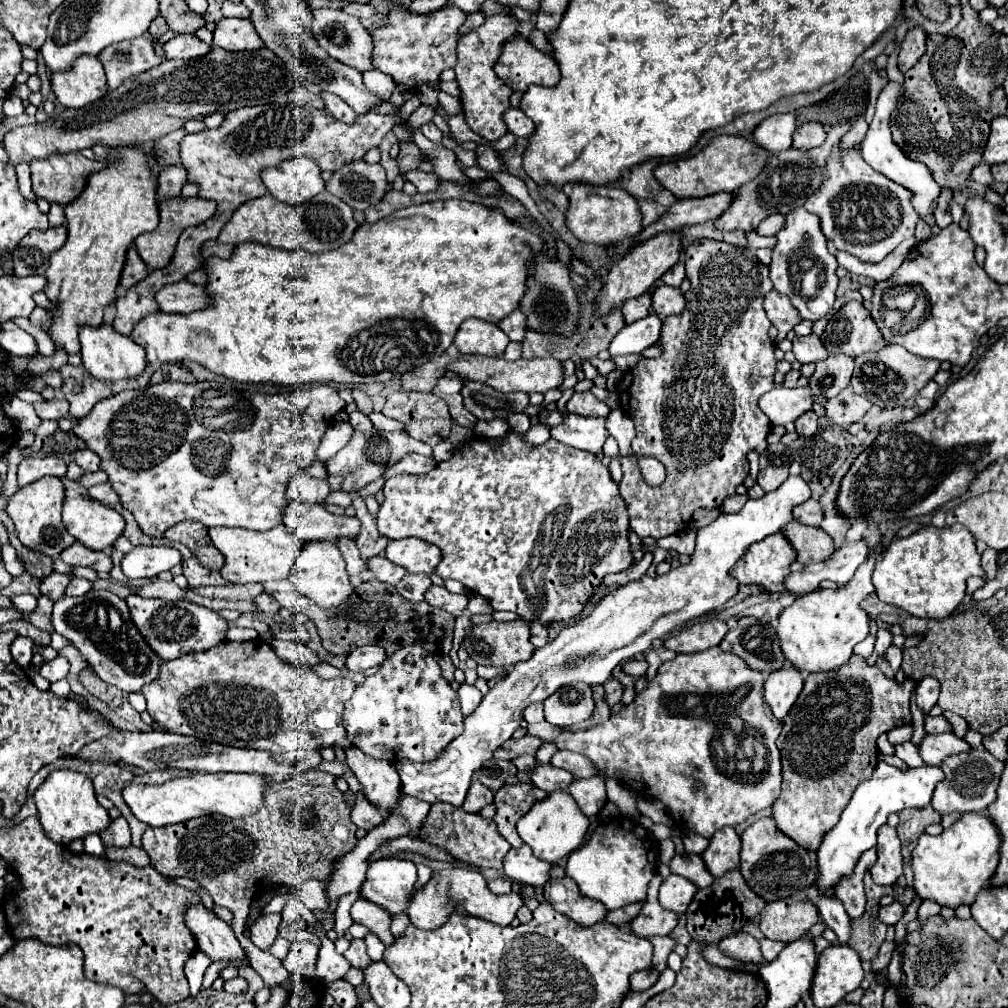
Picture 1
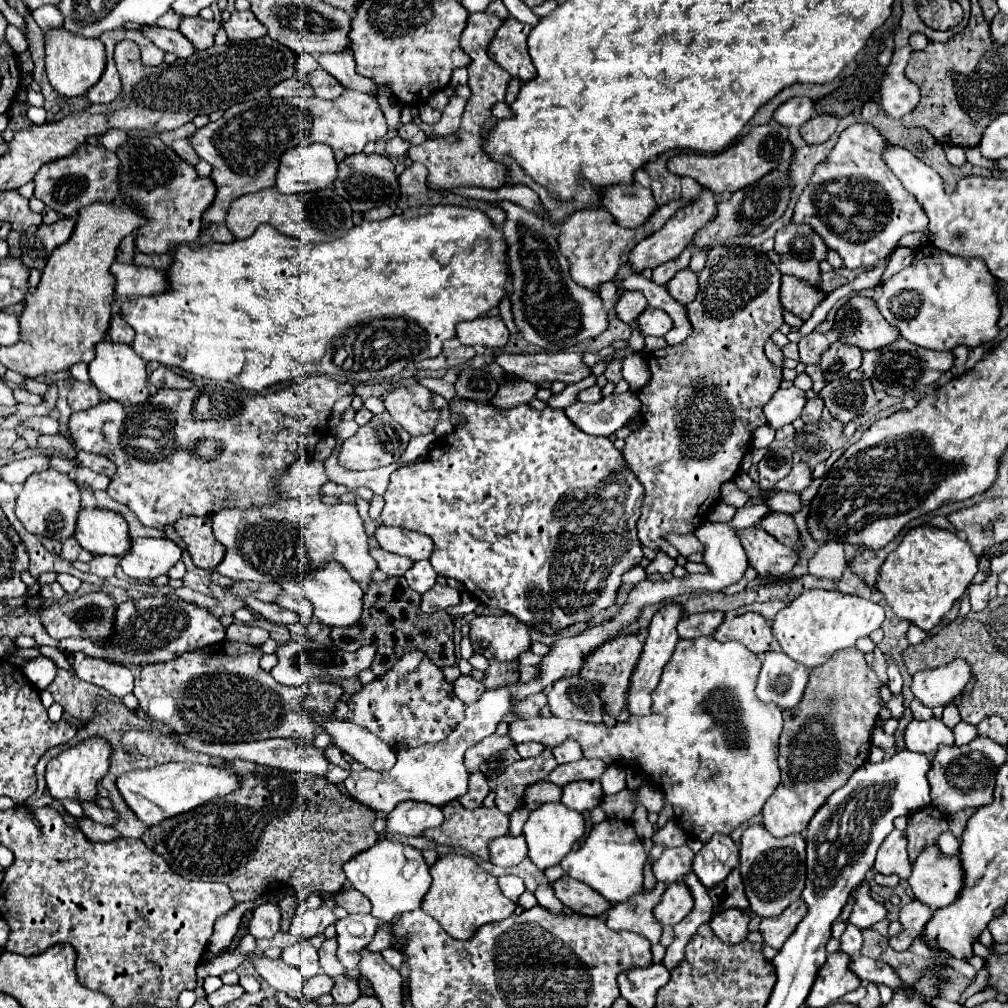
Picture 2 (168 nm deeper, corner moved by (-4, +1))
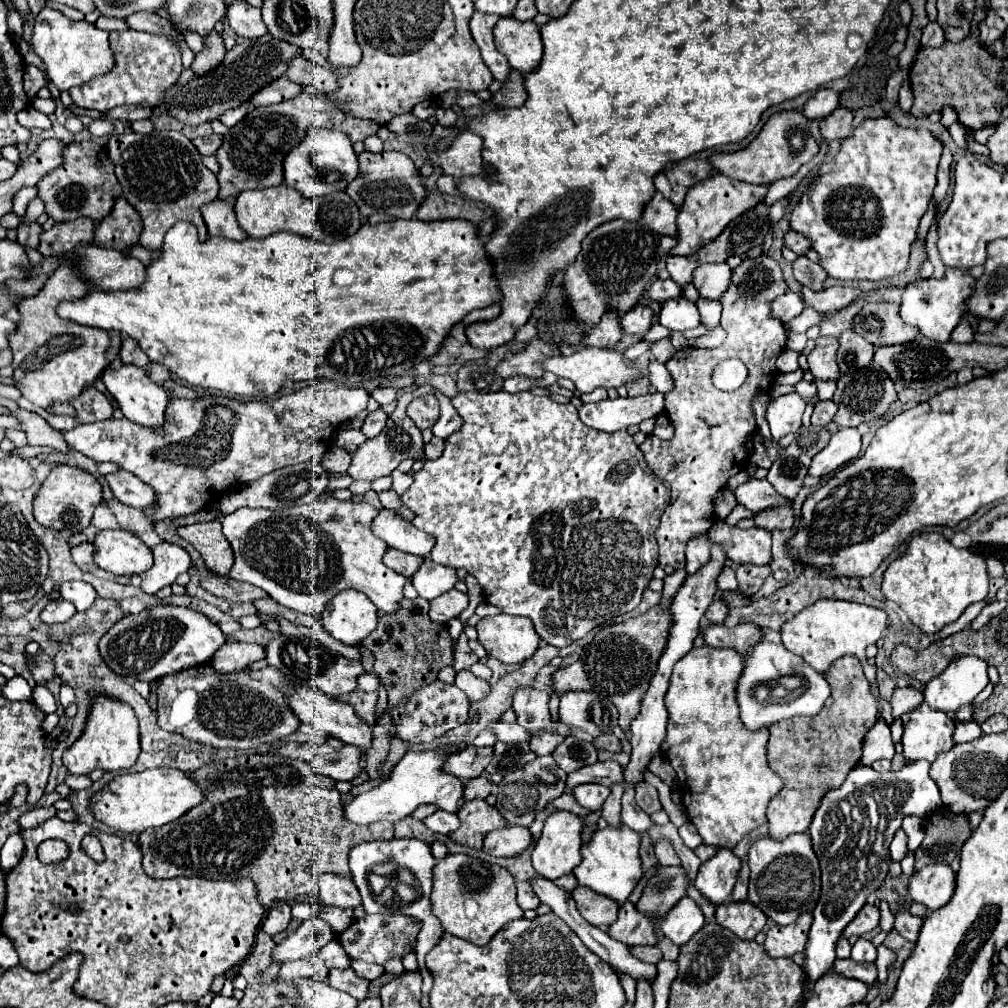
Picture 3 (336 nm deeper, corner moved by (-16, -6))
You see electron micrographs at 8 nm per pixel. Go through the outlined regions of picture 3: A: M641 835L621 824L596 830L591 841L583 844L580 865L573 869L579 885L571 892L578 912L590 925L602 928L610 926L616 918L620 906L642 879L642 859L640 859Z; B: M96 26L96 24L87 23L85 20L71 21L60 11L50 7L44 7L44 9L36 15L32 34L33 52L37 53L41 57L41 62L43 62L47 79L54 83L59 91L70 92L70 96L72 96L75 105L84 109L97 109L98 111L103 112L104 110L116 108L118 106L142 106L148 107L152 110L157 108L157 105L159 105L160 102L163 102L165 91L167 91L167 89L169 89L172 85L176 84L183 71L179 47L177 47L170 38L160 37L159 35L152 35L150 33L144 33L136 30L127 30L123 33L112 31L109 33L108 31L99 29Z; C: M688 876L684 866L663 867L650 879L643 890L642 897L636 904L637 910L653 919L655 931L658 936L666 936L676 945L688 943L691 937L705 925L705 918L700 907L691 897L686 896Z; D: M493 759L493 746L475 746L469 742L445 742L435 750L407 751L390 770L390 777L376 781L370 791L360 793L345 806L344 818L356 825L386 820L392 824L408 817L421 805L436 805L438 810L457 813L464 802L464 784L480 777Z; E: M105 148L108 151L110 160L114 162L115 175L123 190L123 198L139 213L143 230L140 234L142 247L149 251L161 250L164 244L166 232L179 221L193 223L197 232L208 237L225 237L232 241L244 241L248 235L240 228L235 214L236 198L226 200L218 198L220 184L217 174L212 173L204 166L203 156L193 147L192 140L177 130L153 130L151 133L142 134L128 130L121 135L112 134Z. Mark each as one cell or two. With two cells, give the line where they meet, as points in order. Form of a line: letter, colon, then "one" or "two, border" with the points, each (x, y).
A: two, border (579, 885), (582, 884), (612, 898), (619, 906)
B: two, border (109, 33), (109, 47), (114, 60), (112, 68), (106, 74), (73, 86), (69, 91)
C: two, border (685, 896), (666, 913), (658, 925), (662, 934)
D: two, border (470, 744), (453, 753), (442, 767), (464, 782)
E: two, border (217, 198), (207, 202), (200, 209), (208, 236)

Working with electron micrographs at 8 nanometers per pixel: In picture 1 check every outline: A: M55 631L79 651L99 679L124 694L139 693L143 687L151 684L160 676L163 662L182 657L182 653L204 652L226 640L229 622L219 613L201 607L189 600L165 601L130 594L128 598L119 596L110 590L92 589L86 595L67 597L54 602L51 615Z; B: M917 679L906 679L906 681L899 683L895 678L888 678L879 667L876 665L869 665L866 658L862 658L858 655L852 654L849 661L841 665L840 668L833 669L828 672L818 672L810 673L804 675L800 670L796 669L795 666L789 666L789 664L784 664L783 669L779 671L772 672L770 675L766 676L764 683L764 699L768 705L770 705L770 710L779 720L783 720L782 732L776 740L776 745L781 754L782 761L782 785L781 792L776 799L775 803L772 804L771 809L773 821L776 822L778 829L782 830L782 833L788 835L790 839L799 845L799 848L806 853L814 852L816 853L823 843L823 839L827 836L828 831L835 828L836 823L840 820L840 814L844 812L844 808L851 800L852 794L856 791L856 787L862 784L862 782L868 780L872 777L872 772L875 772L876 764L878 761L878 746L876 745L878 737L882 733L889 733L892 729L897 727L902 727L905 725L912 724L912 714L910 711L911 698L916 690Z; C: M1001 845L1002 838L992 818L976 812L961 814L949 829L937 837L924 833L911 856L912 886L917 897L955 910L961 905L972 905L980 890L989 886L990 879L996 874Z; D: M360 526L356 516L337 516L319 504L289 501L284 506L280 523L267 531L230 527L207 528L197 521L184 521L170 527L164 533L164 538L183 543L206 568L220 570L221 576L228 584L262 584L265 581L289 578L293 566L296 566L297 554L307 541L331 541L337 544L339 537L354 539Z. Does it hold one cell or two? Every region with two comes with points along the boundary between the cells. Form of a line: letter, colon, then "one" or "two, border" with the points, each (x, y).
A: two, border (125, 598), (125, 603), (135, 626), (163, 661)
B: two, border (804, 675), (802, 689), (783, 720)
C: one
D: two, border (209, 528), (208, 536), (211, 542), (224, 557), (224, 564), (221, 569)

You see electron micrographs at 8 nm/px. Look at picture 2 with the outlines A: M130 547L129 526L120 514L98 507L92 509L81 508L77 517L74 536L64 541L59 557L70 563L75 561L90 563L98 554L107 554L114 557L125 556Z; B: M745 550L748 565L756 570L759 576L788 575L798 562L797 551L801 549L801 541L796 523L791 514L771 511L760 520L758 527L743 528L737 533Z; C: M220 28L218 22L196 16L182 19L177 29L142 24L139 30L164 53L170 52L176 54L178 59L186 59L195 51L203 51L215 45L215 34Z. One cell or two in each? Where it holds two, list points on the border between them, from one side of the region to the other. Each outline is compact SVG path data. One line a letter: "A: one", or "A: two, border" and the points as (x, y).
A: two, border (74, 536), (85, 549), (94, 555)
B: two, border (758, 527), (761, 527), (796, 551)
C: two, border (176, 29), (192, 44), (195, 50)

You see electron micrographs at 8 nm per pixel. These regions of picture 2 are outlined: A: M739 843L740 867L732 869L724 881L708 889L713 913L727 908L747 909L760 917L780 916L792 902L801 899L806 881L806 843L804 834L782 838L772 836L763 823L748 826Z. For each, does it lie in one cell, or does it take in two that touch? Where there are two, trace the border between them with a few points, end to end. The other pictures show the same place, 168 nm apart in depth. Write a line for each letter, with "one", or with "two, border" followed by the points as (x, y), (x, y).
A: two, border (739, 869), (744, 894), (748, 902), (748, 909)

